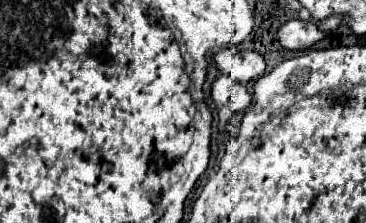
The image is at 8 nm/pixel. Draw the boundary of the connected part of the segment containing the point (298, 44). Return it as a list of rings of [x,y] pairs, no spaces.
[[[291,19],[291,23],[285,23],[277,31],[277,39],[285,49],[293,51],[305,51],[317,41],[321,41],[325,33],[317,29],[315,23],[311,21],[301,21],[301,19]]]

